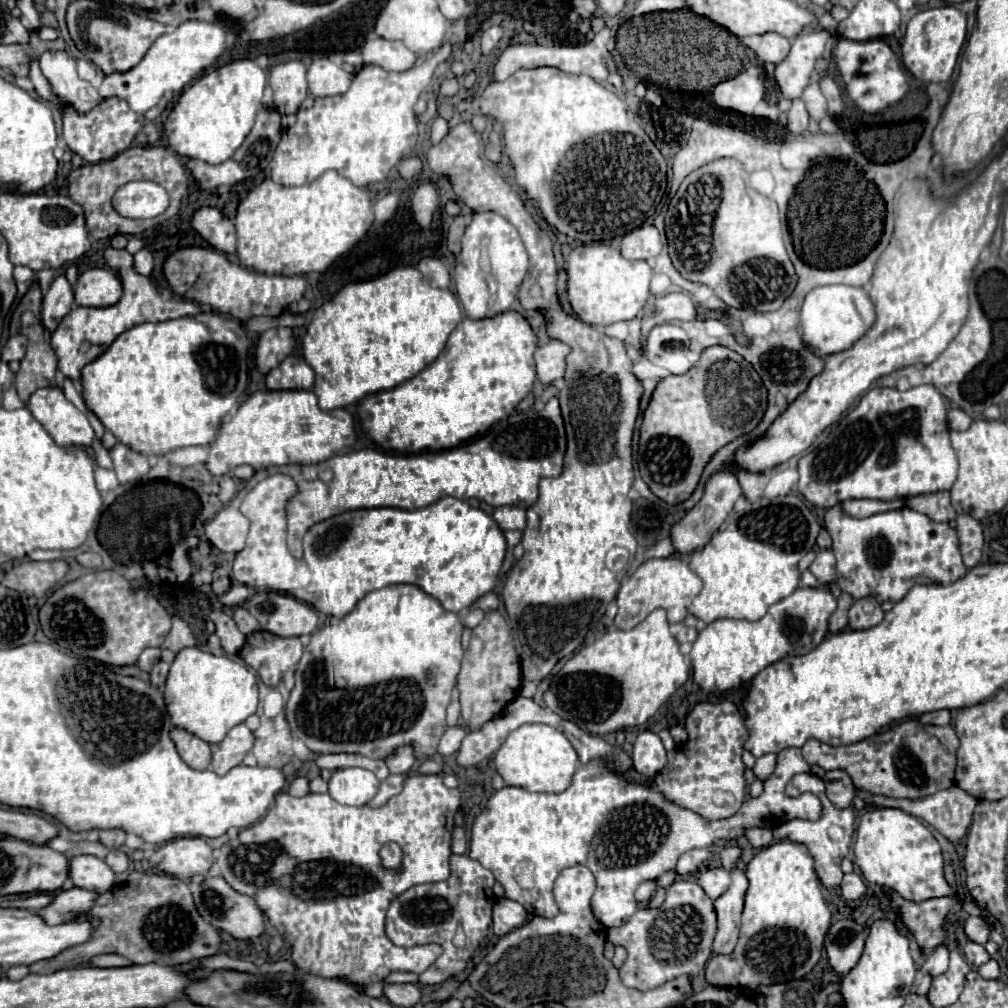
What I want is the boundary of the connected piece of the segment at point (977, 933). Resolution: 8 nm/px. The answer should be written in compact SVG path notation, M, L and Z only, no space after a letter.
M969 916L965 922L965 934L977 944L985 944L989 940L989 924L979 916Z

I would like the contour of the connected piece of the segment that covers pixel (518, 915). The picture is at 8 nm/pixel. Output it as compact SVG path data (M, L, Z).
M501 898L493 906L493 932L497 936L505 936L513 928L519 928L527 920L527 912L521 904Z

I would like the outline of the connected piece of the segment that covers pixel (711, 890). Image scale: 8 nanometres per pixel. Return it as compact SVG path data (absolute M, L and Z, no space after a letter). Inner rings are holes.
M709 868L709 870L701 872L701 876L697 878L697 884L705 890L705 894L711 900L715 900L729 888L731 874L725 868Z

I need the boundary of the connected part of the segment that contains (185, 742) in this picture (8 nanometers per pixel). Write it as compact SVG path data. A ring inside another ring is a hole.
M173 728L171 730L171 740L177 746L179 756L187 766L193 770L207 770L211 764L211 746L203 742L201 738L193 736L191 732L183 728Z

